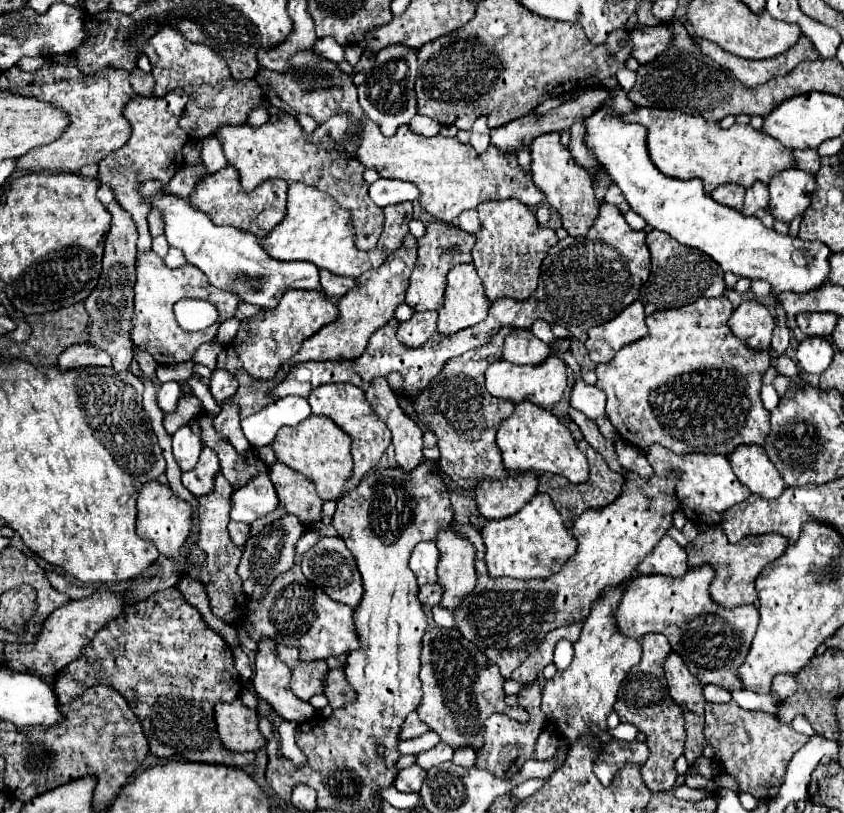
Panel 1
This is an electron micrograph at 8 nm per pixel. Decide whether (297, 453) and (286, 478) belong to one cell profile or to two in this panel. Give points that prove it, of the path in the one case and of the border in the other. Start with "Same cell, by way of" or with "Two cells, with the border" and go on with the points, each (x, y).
Two cells, with the border (277, 460), (291, 467), (295, 472), (311, 479), (314, 482), (318, 495), (324, 501)

